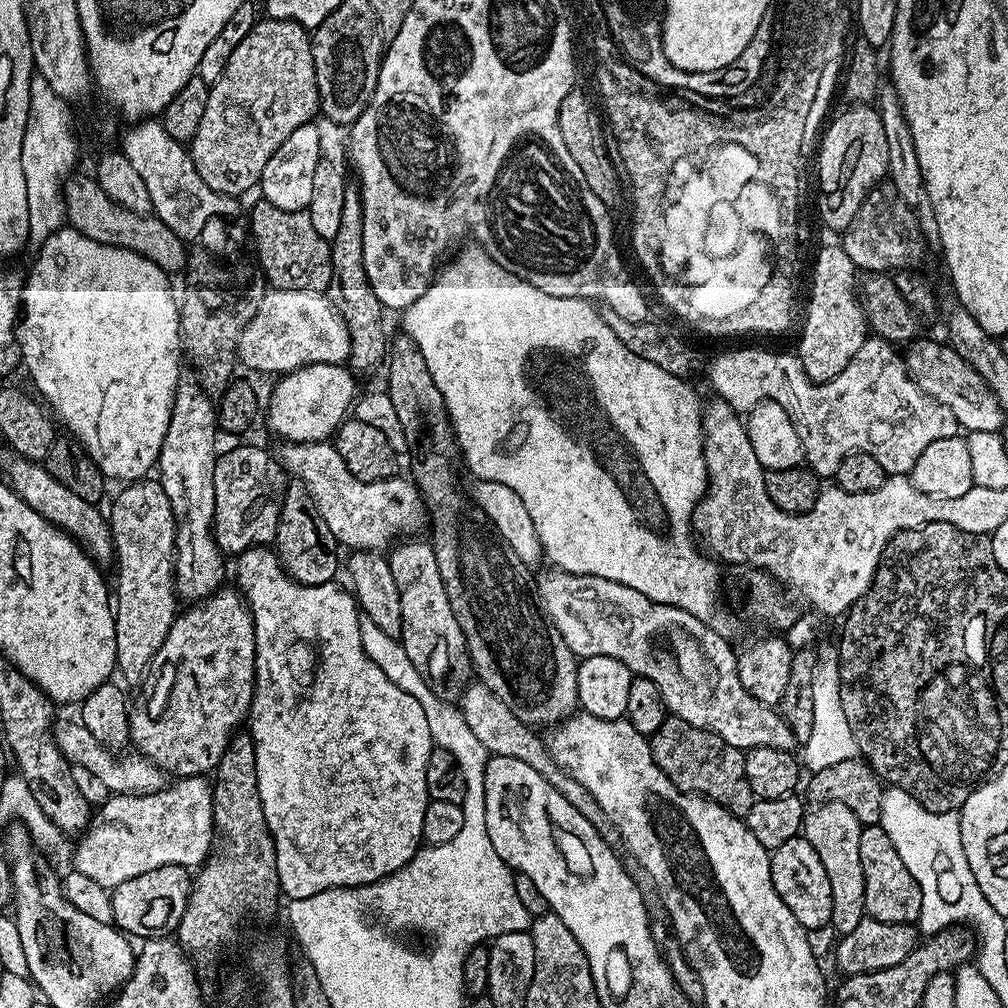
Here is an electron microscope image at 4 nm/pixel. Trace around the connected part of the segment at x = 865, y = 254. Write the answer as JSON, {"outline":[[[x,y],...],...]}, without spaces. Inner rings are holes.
{"outline":[[[877,184],[868,192],[868,198],[858,210],[854,222],[843,229],[842,247],[846,258],[850,258],[854,267],[864,274],[919,269],[924,260],[924,236],[920,233],[920,220],[912,210],[913,205],[903,200],[893,184]]]}

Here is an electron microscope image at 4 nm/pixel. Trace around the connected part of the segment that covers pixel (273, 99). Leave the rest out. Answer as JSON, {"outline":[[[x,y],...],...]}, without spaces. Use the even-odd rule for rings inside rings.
{"outline":[[[261,19],[250,30],[250,34],[246,34],[246,38],[242,38],[242,42],[238,42],[238,46],[234,46],[234,54],[230,54],[230,62],[226,62],[226,70],[222,70],[220,77],[209,87],[202,122],[198,122],[198,130],[190,141],[190,151],[196,172],[202,178],[202,182],[206,182],[206,186],[210,186],[210,190],[223,196],[243,197],[243,192],[248,192],[251,188],[253,191],[259,185],[262,170],[266,166],[266,162],[270,162],[274,150],[278,150],[278,146],[282,146],[282,142],[286,142],[286,138],[290,138],[290,134],[294,134],[294,130],[298,130],[298,126],[309,123],[313,119],[312,115],[317,115],[319,106],[320,95],[314,74],[314,54],[312,53],[312,38],[309,29],[295,24],[292,20]]]}

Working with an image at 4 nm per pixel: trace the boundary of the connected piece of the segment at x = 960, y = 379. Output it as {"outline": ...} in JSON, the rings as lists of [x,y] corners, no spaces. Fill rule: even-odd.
{"outline":[[[917,338],[907,348],[908,375],[923,392],[946,405],[965,433],[1001,431],[1006,413],[1002,410],[994,390],[986,386],[986,378],[982,378],[982,374],[978,374],[978,370],[974,370],[974,366],[970,366],[966,358],[959,356],[951,344],[941,342],[936,345],[932,340]]]}

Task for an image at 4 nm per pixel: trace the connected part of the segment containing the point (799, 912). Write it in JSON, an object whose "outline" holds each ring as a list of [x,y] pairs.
{"outline":[[[803,835],[782,842],[772,853],[772,881],[774,890],[790,906],[790,914],[798,918],[805,930],[812,928],[827,929],[832,922],[832,903],[830,902],[830,878],[826,878],[826,870],[818,854],[814,854],[814,846],[804,839]]]}

